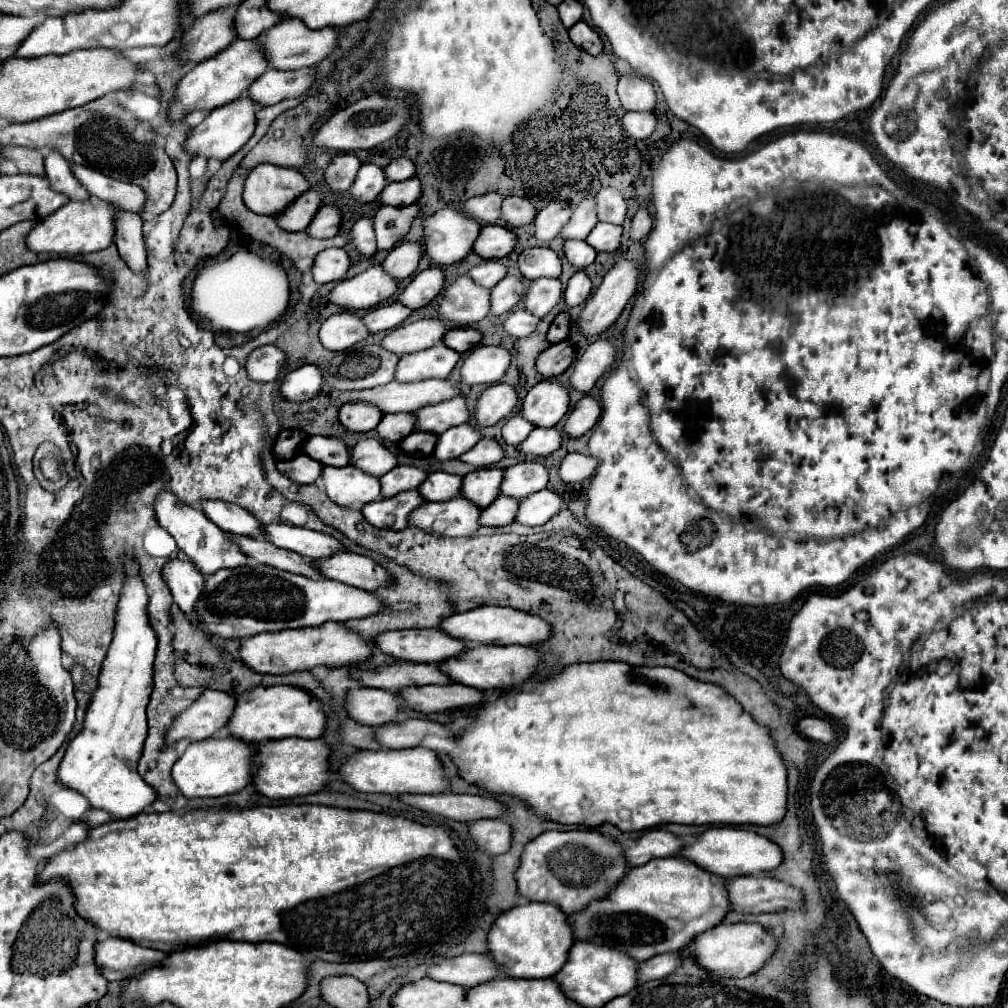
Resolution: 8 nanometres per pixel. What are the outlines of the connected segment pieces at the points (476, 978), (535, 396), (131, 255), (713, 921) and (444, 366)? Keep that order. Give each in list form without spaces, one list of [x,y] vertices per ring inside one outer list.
[[[462,954],[456,958],[442,960],[440,964],[428,970],[432,980],[458,984],[464,988],[474,988],[488,980],[502,976],[494,958],[490,954]]]
[[[546,378],[526,394],[520,414],[536,426],[550,428],[562,420],[562,416],[568,412],[568,404],[568,390],[554,378]]]
[[[118,210],[114,242],[118,246],[120,258],[134,274],[148,272],[148,254],[142,242],[142,218],[138,214]]]
[[[674,856],[636,866],[606,900],[592,902],[582,912],[570,914],[570,924],[576,940],[610,944],[644,962],[664,952],[684,950],[694,936],[722,924],[728,912],[730,904],[726,904],[726,892],[722,892],[722,878]]]
[[[438,344],[422,352],[402,356],[396,368],[396,378],[400,382],[446,378],[458,360],[460,360],[458,352],[454,352],[452,348],[446,348],[446,344]]]

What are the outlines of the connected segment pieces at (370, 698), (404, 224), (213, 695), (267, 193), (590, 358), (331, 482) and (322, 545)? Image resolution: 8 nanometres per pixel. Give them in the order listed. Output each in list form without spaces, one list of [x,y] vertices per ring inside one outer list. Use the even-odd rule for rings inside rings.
[[[354,688],[346,696],[346,702],[348,714],[368,726],[382,726],[396,720],[390,716],[398,716],[402,708],[402,698],[398,694],[376,688]]]
[[[418,204],[412,206],[380,206],[376,212],[378,250],[392,250],[408,234],[412,220],[418,214]]]
[[[206,690],[190,708],[186,708],[174,720],[172,728],[166,734],[168,742],[178,742],[182,738],[204,740],[218,734],[234,712],[236,696],[218,690]]]
[[[258,164],[246,178],[244,204],[256,214],[278,216],[306,190],[310,182],[296,168]]]
[[[608,340],[592,342],[586,352],[576,360],[574,374],[570,378],[572,386],[584,394],[602,378],[616,360],[616,348]]]
[[[324,466],[322,480],[328,498],[338,506],[364,506],[380,498],[380,484],[378,478],[370,476],[368,472],[360,472],[360,468],[344,466]]]
[[[282,522],[264,524],[264,538],[278,548],[298,552],[310,560],[324,560],[324,556],[334,556],[334,552],[348,552],[340,540],[330,534],[314,532],[308,528],[286,526]]]

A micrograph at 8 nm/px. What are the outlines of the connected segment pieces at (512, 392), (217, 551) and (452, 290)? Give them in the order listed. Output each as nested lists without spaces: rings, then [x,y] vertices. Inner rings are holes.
[[[494,384],[486,388],[476,404],[476,422],[480,426],[492,426],[502,418],[508,418],[516,408],[518,392],[510,384]]]
[[[162,492],[154,504],[156,508],[156,520],[158,524],[176,540],[178,548],[194,562],[196,568],[200,568],[200,572],[204,576],[210,576],[222,568],[240,568],[248,564],[246,554],[238,548],[238,544],[218,526],[214,526],[206,514],[198,508],[190,508],[188,504],[178,502],[178,498],[170,492]]]
[[[468,274],[454,280],[444,292],[438,314],[452,326],[474,326],[490,312],[490,290],[474,284]]]

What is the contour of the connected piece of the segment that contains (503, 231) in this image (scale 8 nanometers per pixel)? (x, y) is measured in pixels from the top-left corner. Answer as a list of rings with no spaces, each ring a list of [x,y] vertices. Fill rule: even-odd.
[[[484,226],[480,236],[478,236],[478,240],[474,242],[474,252],[478,256],[482,256],[484,260],[504,258],[514,250],[516,242],[518,242],[518,238],[510,228]]]

